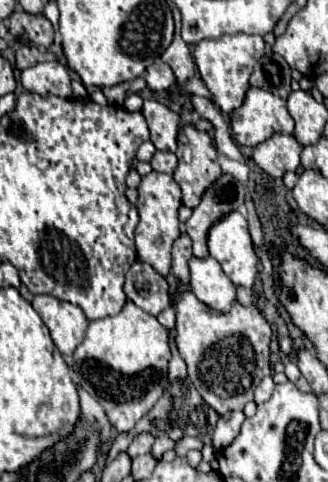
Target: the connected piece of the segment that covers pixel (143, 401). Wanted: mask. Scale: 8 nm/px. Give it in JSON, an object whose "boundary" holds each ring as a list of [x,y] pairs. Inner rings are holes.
{"boundary":[[[131,300],[117,316],[89,322],[83,344],[73,354],[75,382],[79,382],[107,412],[119,432],[131,432],[135,422],[151,410],[167,386],[167,364],[171,360],[169,330],[155,316],[139,310]]]}

